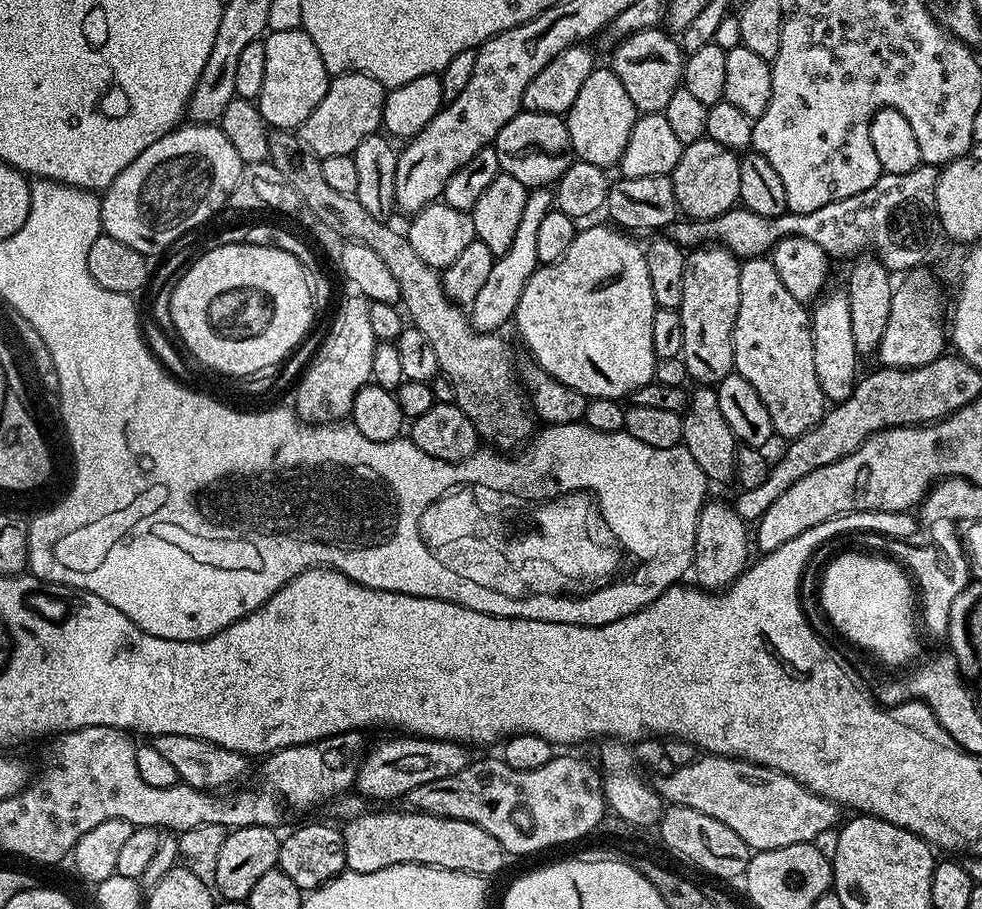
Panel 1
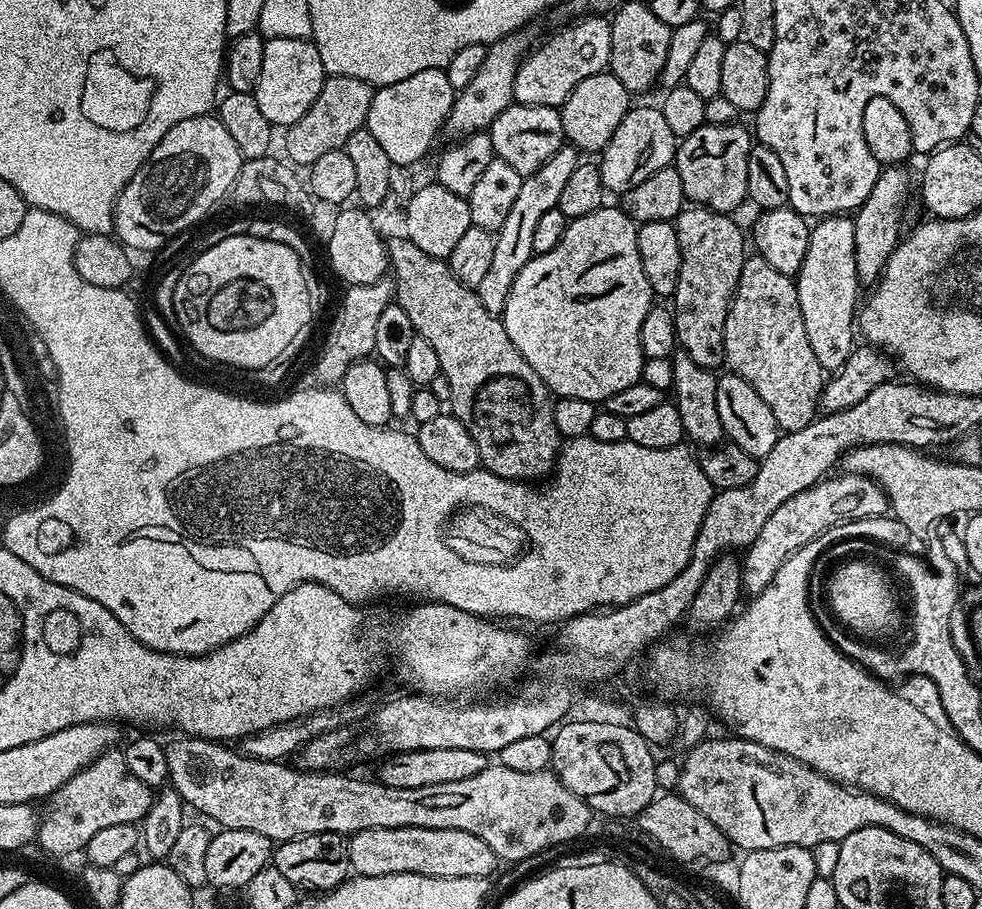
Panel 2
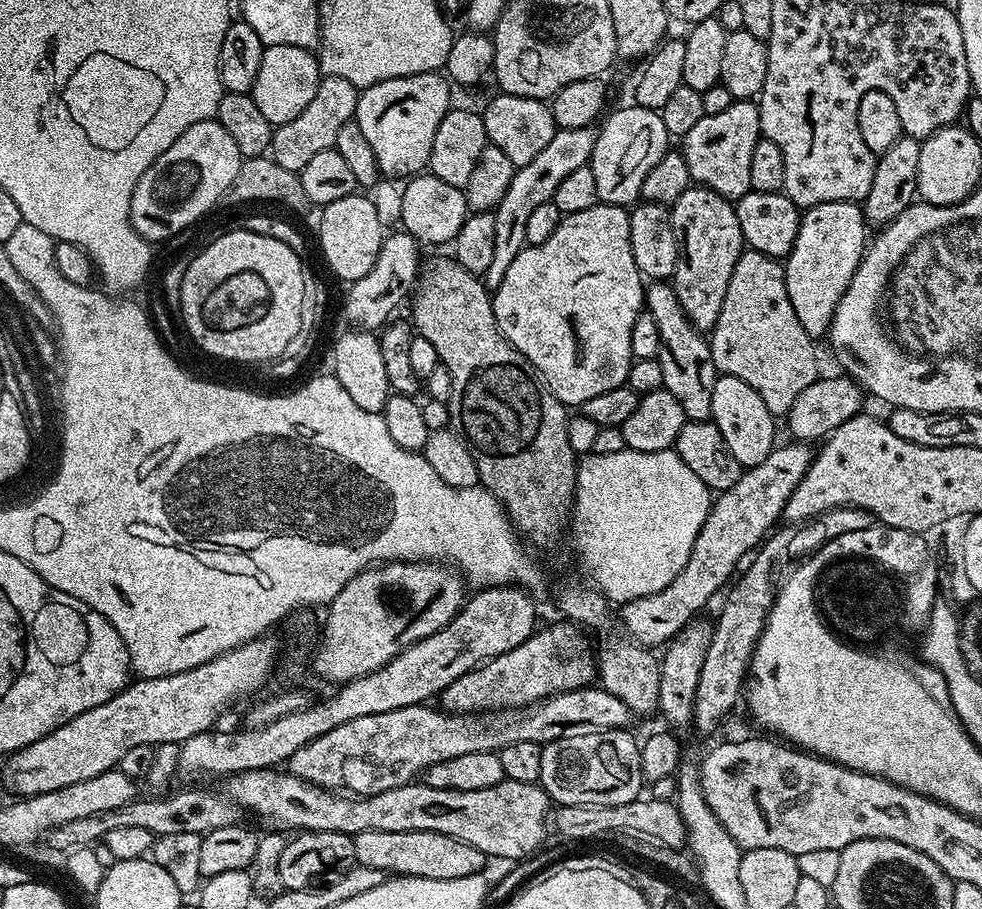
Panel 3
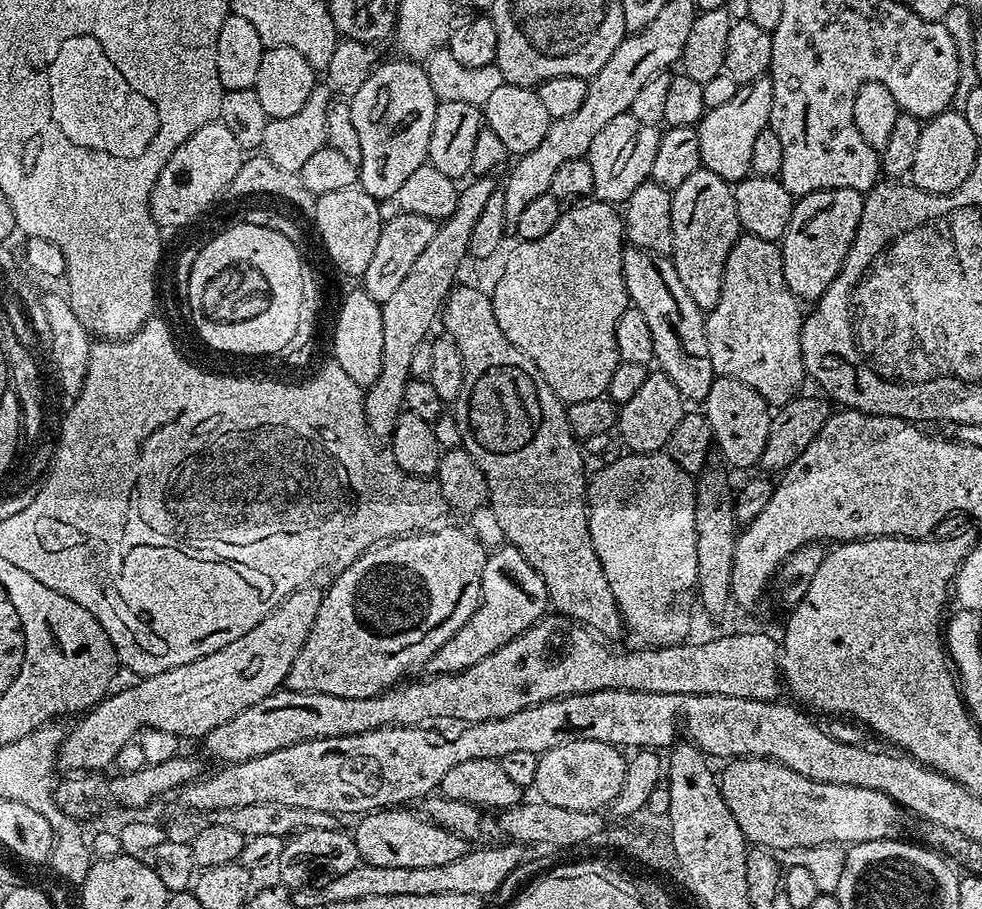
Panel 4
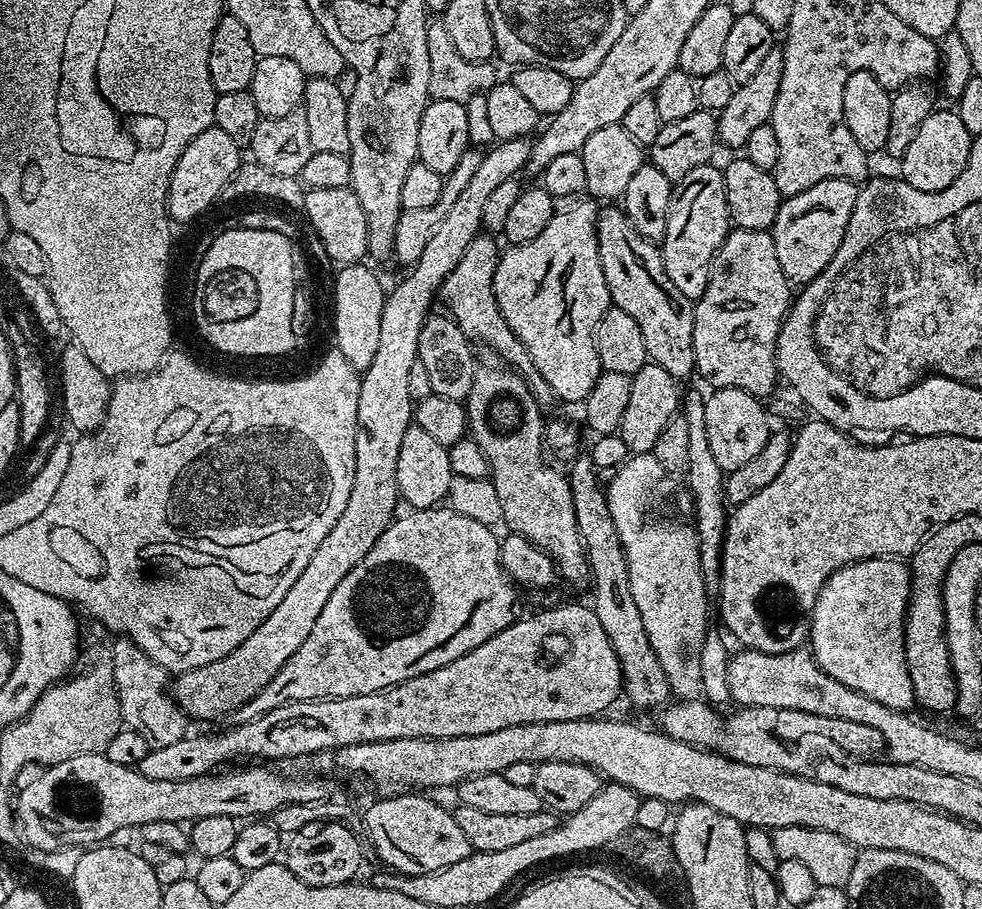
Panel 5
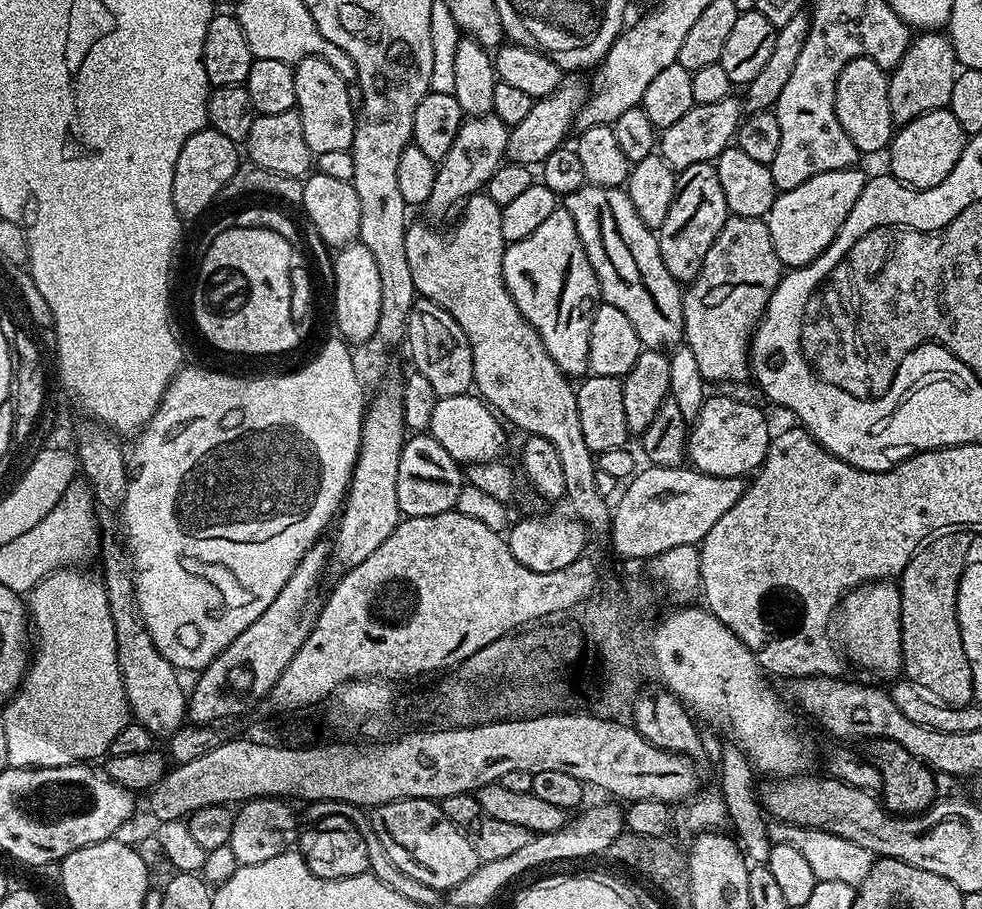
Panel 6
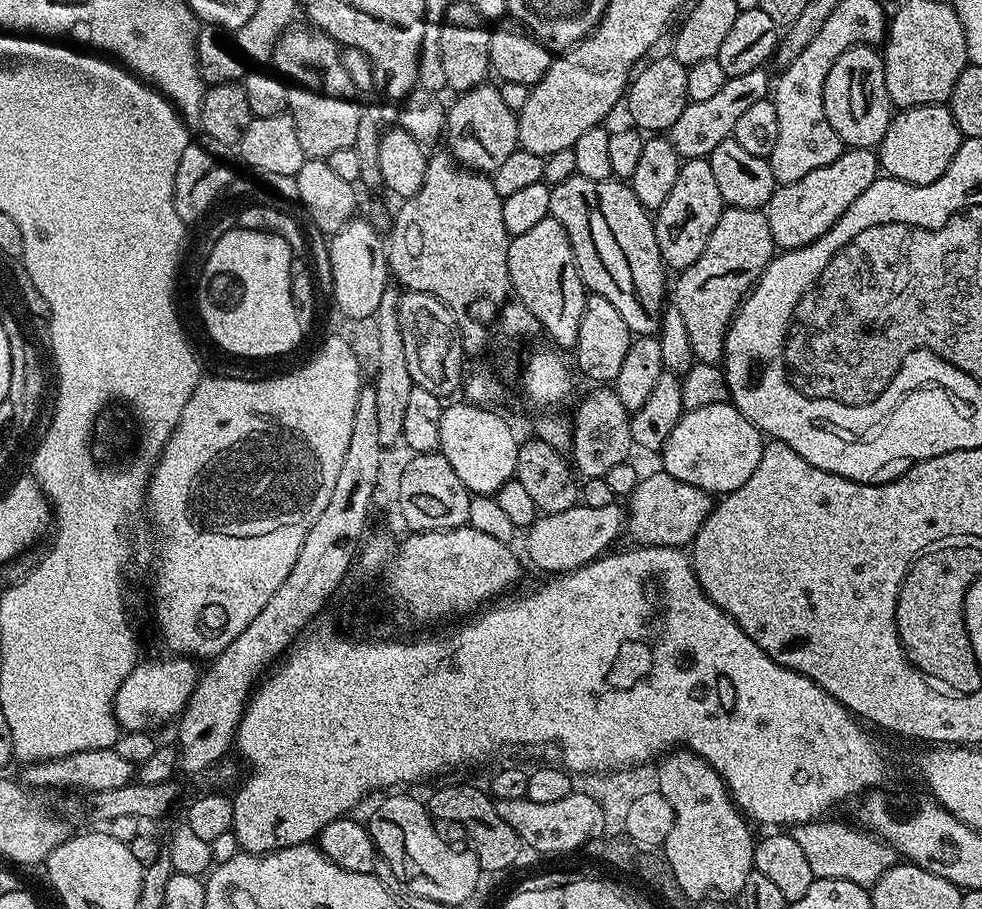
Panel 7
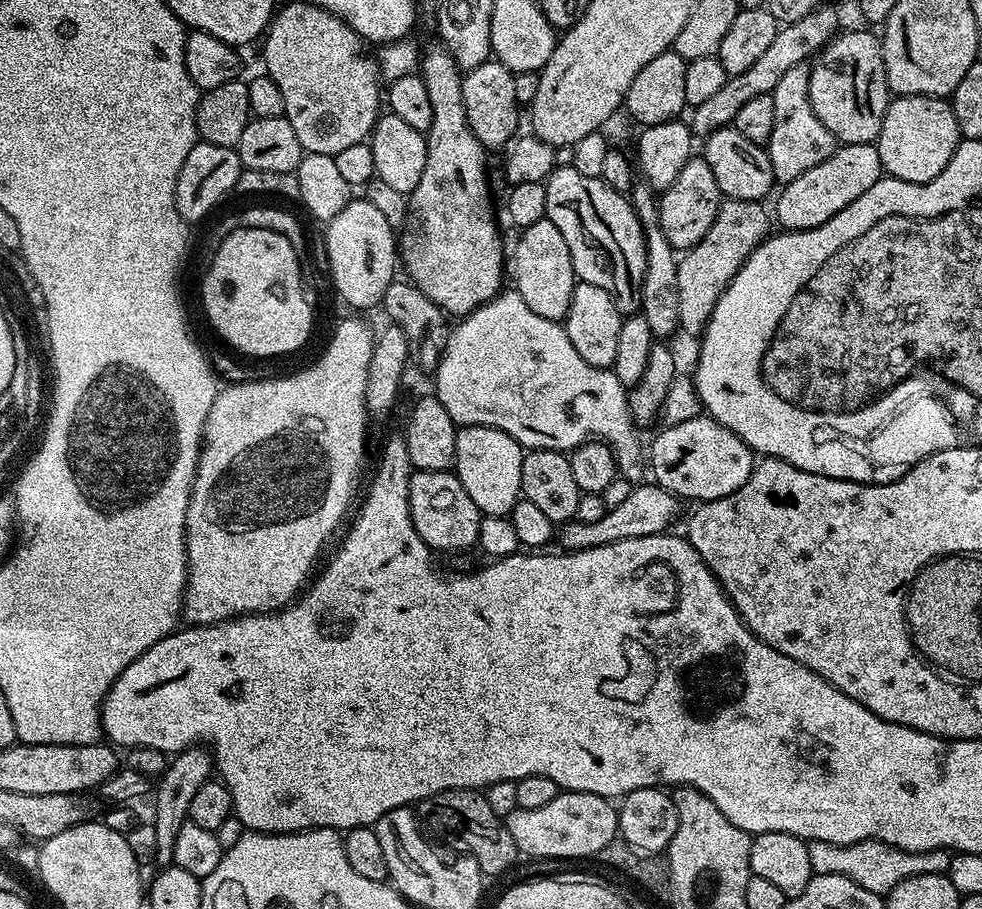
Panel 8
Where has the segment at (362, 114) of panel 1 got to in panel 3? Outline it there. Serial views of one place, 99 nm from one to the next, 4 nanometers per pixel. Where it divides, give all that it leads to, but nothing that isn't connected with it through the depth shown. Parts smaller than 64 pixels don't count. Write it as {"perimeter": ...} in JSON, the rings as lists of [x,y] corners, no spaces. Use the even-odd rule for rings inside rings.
{"perimeter":[[[324,76],[318,86],[318,94],[314,94],[306,110],[302,110],[302,114],[298,114],[298,118],[290,122],[275,125],[270,149],[272,160],[283,169],[299,174],[302,166],[306,166],[306,162],[310,162],[314,154],[327,148],[335,148],[338,130],[342,130],[342,126],[346,126],[346,122],[353,120],[356,115],[360,93],[361,89],[346,82],[346,78]]]}

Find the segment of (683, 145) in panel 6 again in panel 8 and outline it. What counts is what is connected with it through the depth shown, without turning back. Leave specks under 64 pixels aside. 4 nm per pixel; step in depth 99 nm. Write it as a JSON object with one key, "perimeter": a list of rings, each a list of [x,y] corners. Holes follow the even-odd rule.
{"perimeter":[[[827,6],[816,8],[810,14],[798,18],[798,22],[777,27],[774,42],[770,42],[767,50],[754,61],[754,66],[742,70],[742,74],[729,76],[722,90],[716,91],[707,102],[695,105],[691,109],[690,127],[693,133],[697,137],[706,138],[715,128],[731,125],[736,119],[738,110],[742,110],[743,103],[750,102],[750,98],[756,98],[758,94],[772,93],[774,86],[778,86],[778,81],[782,79],[782,74],[786,74],[786,70],[805,63],[810,57],[819,53],[820,49],[837,35],[837,32],[836,12]]]}

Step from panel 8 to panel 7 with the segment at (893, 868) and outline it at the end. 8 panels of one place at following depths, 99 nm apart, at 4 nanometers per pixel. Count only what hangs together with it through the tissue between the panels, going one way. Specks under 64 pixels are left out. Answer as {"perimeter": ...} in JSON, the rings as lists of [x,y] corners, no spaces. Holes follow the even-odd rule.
{"perimeter":[[[821,818],[812,820],[809,824],[793,824],[790,828],[790,835],[794,842],[798,842],[798,847],[806,857],[815,879],[834,878],[871,886],[878,878],[882,878],[882,874],[886,874],[886,870],[890,870],[898,863],[896,849],[879,836],[863,827],[851,828],[848,824],[839,824],[832,819]]]}

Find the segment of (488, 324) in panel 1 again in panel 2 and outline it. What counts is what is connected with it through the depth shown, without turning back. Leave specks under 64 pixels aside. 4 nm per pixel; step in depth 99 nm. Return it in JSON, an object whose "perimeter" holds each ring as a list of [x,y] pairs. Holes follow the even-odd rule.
{"perimeter":[[[565,146],[557,150],[547,162],[542,162],[534,174],[524,177],[522,190],[518,190],[518,198],[514,198],[514,207],[506,222],[495,232],[494,258],[490,262],[490,271],[483,276],[482,282],[474,285],[474,291],[480,297],[482,306],[490,310],[490,314],[500,316],[506,306],[506,298],[510,298],[510,286],[514,286],[514,278],[518,278],[518,270],[526,266],[534,255],[534,229],[546,210],[554,210],[558,206],[558,197],[562,195],[567,180],[574,175],[574,170],[582,162],[582,156],[577,149]]]}

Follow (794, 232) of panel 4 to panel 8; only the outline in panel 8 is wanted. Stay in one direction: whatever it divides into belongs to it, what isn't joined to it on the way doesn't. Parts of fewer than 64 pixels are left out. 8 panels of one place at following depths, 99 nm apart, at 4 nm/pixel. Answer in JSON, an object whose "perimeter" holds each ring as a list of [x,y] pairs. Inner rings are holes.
{"perimeter":[[[875,143],[870,144],[840,144],[826,162],[818,162],[806,174],[798,174],[794,182],[783,185],[779,189],[780,197],[776,200],[774,220],[780,223],[781,229],[790,232],[810,230],[814,226],[822,226],[822,222],[830,222],[838,210],[846,210],[854,198],[862,198],[874,182],[882,178],[880,155]]]}

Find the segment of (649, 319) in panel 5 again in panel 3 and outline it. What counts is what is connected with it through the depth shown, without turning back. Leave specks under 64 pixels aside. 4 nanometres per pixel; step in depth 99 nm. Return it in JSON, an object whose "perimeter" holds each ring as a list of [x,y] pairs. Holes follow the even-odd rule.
{"perimeter":[[[652,282],[647,285],[646,311],[652,315],[654,322],[658,322],[658,359],[662,366],[663,388],[682,402],[685,420],[711,420],[714,382],[718,373],[709,341],[692,325],[690,318],[686,318],[686,310],[682,310],[682,302],[678,302],[678,294],[671,283]]]}

